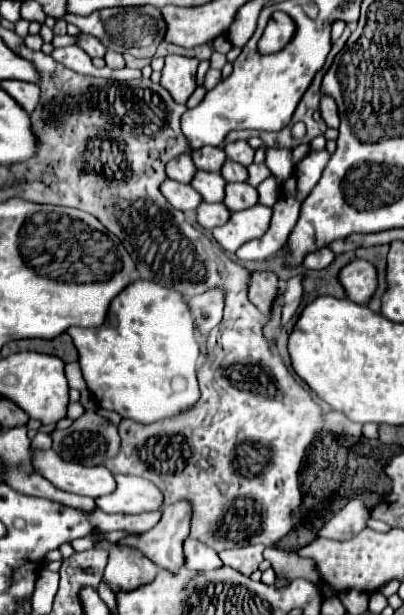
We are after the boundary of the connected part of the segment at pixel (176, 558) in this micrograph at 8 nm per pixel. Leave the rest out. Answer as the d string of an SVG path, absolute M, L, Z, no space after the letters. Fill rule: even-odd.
M178 500L162 510L162 520L148 532L136 538L126 538L122 544L140 548L158 568L176 572L184 564L182 542L190 532L192 508L188 500Z

